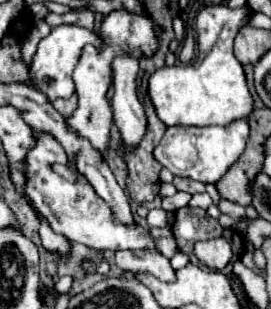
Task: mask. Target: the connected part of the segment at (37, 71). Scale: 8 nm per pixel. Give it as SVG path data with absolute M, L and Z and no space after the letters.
M60 25L60 27L54 27L50 31L50 35L40 39L38 49L36 49L36 53L32 57L32 63L30 63L30 75L28 75L26 83L32 85L36 91L44 93L50 103L56 101L58 97L62 97L62 99L72 97L74 95L72 71L78 65L82 47L88 45L88 43L100 47L100 39L96 37L94 31L88 31L84 27L78 27L78 25Z

